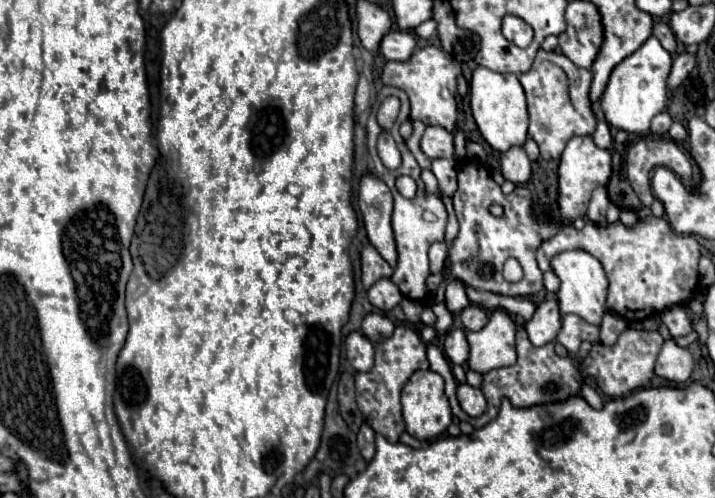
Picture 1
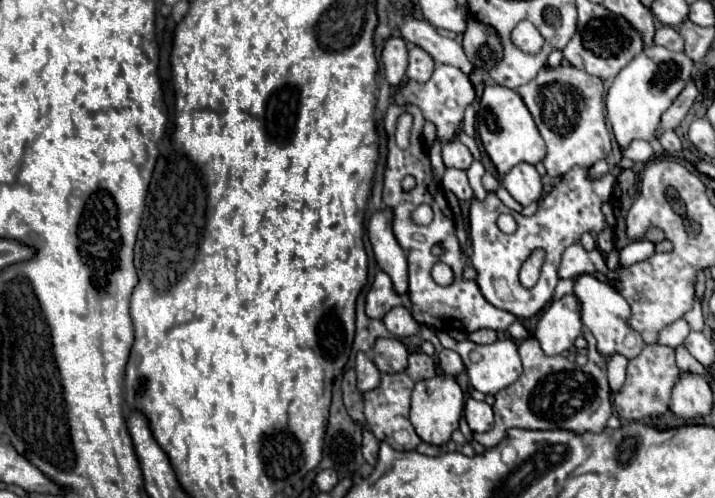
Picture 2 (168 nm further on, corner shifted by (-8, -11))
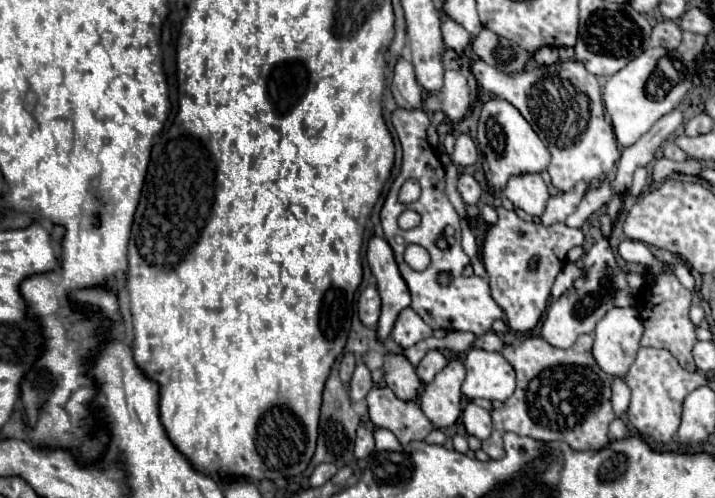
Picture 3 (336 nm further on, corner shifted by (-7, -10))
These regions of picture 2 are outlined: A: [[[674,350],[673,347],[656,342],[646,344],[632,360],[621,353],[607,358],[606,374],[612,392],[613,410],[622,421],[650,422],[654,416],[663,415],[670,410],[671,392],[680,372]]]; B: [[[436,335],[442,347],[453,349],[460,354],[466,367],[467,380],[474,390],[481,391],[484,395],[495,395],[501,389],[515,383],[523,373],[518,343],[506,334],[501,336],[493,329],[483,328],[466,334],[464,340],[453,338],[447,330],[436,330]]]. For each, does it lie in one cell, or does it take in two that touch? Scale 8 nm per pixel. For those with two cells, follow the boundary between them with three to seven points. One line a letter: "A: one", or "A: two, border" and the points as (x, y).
A: two, border (629, 360), (623, 383), (612, 393)
B: two, border (466, 336), (469, 340), (479, 344), (493, 342), (501, 336)

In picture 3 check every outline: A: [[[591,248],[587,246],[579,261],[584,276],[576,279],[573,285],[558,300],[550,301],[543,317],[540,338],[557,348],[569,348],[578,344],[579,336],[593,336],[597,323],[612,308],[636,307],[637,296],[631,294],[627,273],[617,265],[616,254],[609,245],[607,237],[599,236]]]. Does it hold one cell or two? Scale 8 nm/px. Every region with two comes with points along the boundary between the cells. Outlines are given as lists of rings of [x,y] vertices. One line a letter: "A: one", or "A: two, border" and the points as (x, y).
A: one

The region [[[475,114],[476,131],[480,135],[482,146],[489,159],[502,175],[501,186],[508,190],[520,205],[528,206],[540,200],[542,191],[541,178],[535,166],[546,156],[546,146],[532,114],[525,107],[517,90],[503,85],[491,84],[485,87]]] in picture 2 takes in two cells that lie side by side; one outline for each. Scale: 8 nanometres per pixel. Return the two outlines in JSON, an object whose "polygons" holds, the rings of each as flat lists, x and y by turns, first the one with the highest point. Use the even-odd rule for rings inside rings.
{"polygons":[[[491,84,485,87,475,114,476,131,482,146,500,175,508,173,514,165,525,162,537,165,546,156,546,146,532,114,525,107,517,90,503,85]],[[518,163,502,175,500,185,506,188,520,205,531,205,532,202,540,200,545,193,545,189,542,191,544,179,536,170,535,165,531,163]]]}

